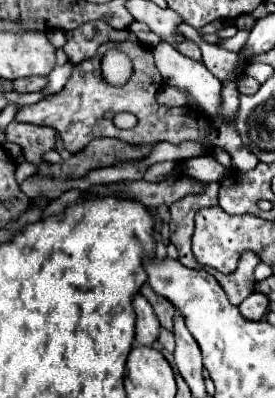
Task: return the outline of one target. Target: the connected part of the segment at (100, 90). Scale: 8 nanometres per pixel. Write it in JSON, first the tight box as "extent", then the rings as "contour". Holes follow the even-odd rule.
{"extent":[17,34,209,154],"contour":[[[129,34],[127,40],[101,44],[95,58],[83,60],[81,64],[77,64],[73,68],[65,90],[61,90],[59,94],[47,96],[43,100],[39,100],[37,104],[23,106],[17,114],[17,120],[55,128],[59,132],[65,148],[71,154],[81,152],[93,138],[105,138],[105,136],[117,138],[117,140],[127,140],[129,144],[149,144],[149,142],[157,142],[157,140],[167,140],[167,142],[179,144],[183,140],[199,140],[207,134],[209,124],[201,112],[191,110],[191,108],[165,108],[165,106],[161,106],[161,114],[159,114],[159,104],[155,100],[155,94],[157,94],[157,66],[153,62],[151,48],[141,44],[135,34]],[[109,48],[125,50],[125,54],[133,60],[133,76],[121,88],[107,86],[101,80],[101,56]],[[117,112],[137,114],[139,124],[131,130],[115,128],[113,116]]]}

